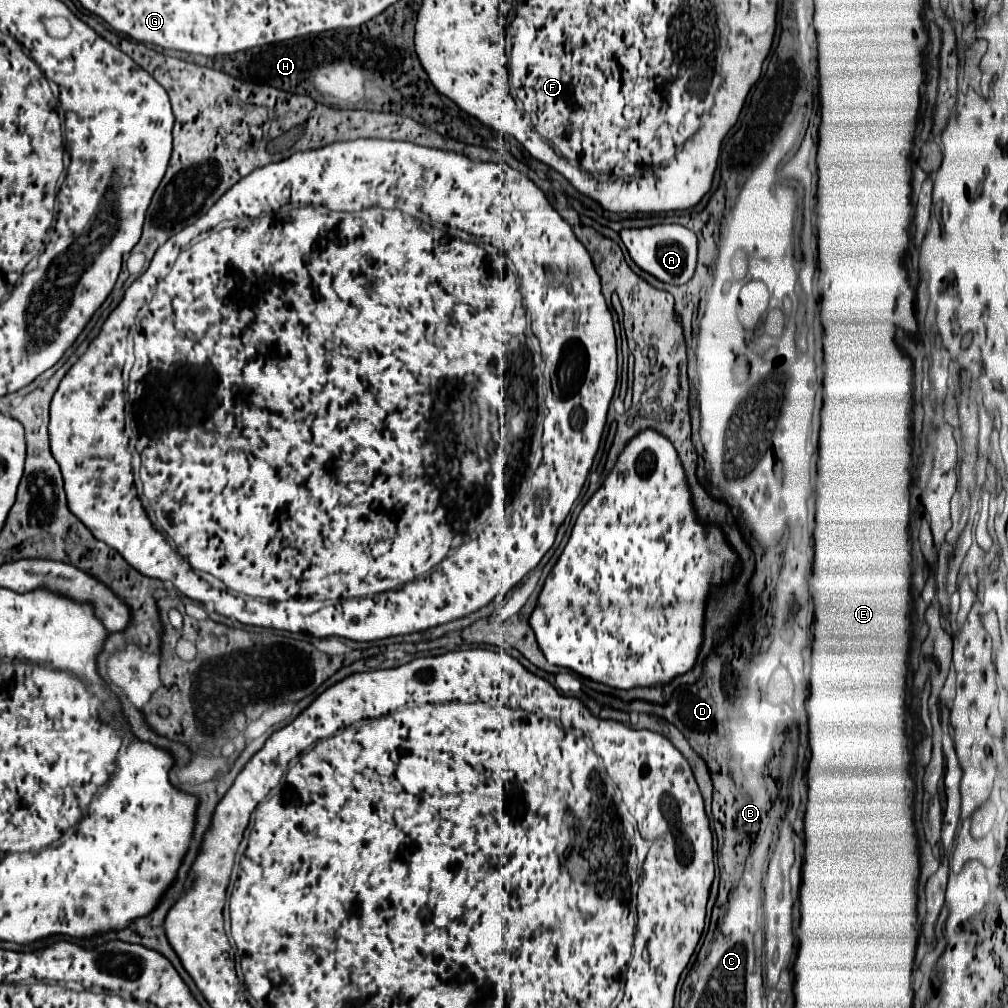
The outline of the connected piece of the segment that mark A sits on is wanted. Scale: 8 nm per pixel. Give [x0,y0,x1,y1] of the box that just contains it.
[621,225,697,285]

